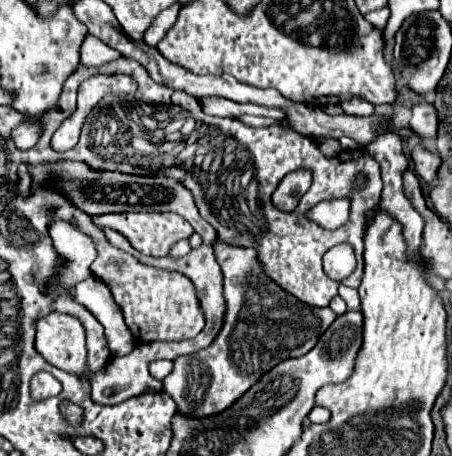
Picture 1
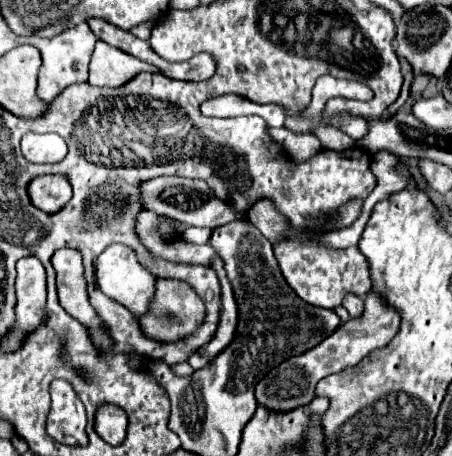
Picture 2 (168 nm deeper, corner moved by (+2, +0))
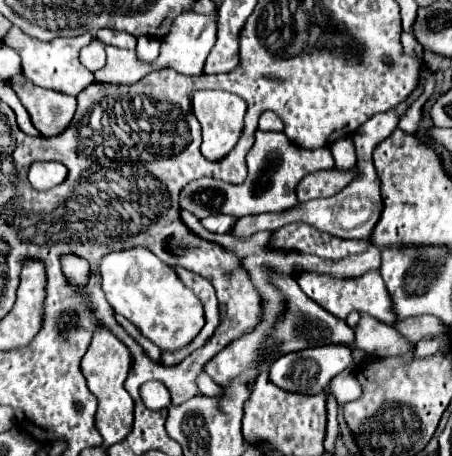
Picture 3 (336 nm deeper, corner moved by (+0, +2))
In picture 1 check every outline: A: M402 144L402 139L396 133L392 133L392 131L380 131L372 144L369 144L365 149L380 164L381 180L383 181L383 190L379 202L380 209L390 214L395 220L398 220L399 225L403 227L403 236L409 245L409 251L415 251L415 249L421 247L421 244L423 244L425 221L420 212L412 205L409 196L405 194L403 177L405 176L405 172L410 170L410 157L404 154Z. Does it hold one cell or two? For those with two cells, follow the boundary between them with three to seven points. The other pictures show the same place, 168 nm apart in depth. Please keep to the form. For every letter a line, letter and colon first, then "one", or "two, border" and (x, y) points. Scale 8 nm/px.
A: one

